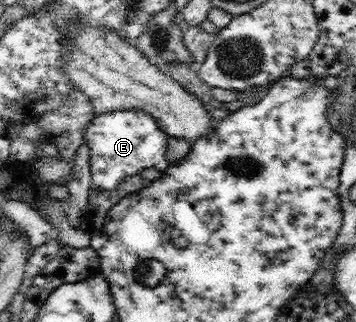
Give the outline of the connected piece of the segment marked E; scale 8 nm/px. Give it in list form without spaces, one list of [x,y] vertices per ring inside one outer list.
[[[122,110],[107,114],[95,114],[84,132],[89,149],[89,162],[93,185],[102,190],[116,189],[124,179],[136,175],[148,167],[165,165],[167,133],[157,126],[152,114],[144,110]]]

